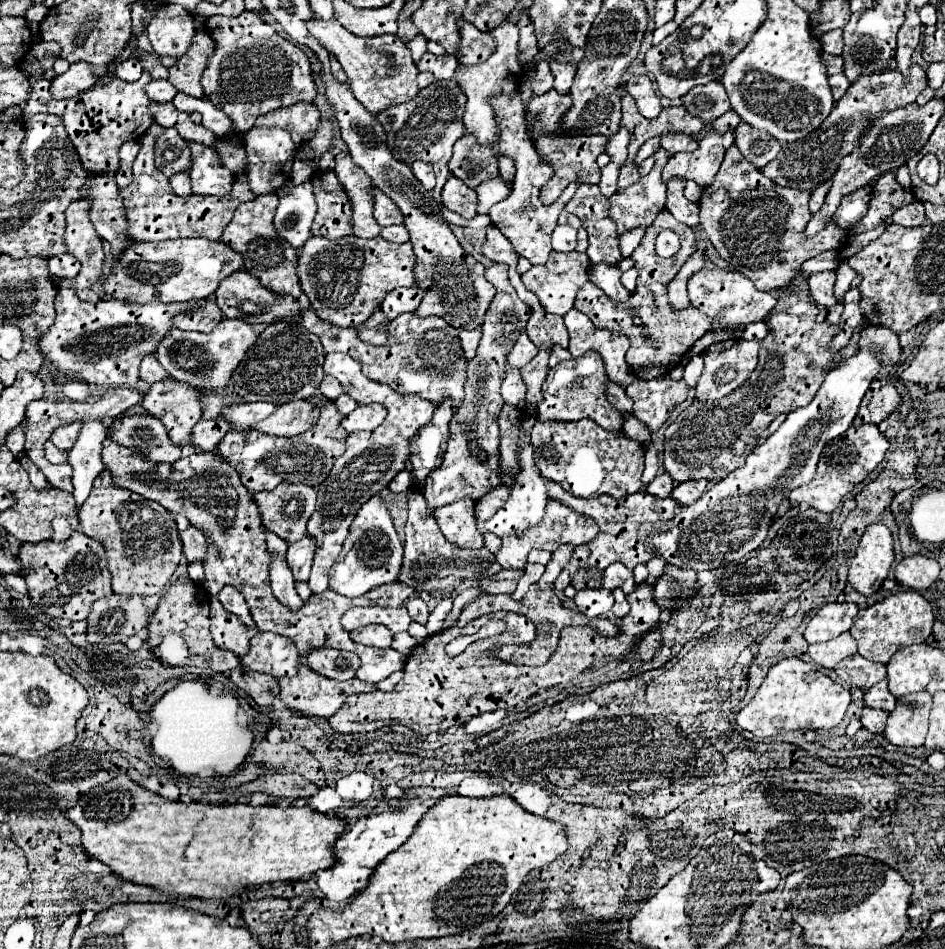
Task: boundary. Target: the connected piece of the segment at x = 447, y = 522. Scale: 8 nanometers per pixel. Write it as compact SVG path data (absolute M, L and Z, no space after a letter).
M463 499L433 511L443 537L461 549L479 549L483 545L483 537L475 531L473 509L475 501Z

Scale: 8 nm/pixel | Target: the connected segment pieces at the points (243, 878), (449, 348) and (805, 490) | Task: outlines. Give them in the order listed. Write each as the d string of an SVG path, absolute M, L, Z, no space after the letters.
M119 775L117 779L95 787L93 791L89 791L87 795L83 795L75 807L71 807L67 811L67 817L81 829L81 839L83 839L83 847L85 851L103 861L105 865L111 867L111 871L115 875L119 875L125 881L131 883L139 883L139 885L149 885L155 887L163 893L171 893L171 895L191 895L191 897L201 897L201 899L223 899L223 897L231 897L239 891L243 891L249 885L263 885L263 883L273 883L273 881L299 881L301 877L315 873L319 869L327 869L335 863L335 855L333 855L333 845L335 839L343 833L343 825L337 817L327 817L311 807L277 807L277 805L261 805L261 807L253 807L253 805L201 805L201 803L183 803L183 801L169 801L161 795L155 795L143 787L139 787L137 783L129 781L127 775Z
M313 307L301 309L301 323L321 339L325 353L349 353L361 363L361 371L365 371L369 379L393 387L399 395L419 395L433 405L441 403L441 399L451 399L453 409L461 405L467 379L467 359L461 349L459 331L447 325L441 317L417 317L413 313L399 315L387 323L387 341L383 347L365 343L351 327L347 329L321 321Z
M877 425L849 427L845 435L839 435L837 439L833 439L833 443L825 445L813 481L793 489L789 493L789 503L799 503L799 505L805 503L817 511L833 513L835 507L841 503L841 499L883 461L887 449L889 449L889 441L881 435Z

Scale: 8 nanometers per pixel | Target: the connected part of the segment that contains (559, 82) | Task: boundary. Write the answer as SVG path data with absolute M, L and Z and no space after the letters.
M551 61L551 71L555 75L555 89L559 93L567 93L569 87L571 87L571 81L573 81L573 75L575 75L575 67L571 63L557 63L557 61Z

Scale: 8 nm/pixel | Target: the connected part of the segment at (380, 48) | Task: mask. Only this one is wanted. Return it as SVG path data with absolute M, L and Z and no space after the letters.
M309 19L305 21L309 33L319 39L319 43L337 57L341 67L345 69L349 77L349 85L353 95L371 111L373 115L379 115L385 111L385 107L399 105L405 101L411 101L417 93L417 65L413 63L409 55L407 43L401 41L399 35L379 35L379 37L357 37L349 33L341 23L335 19Z

